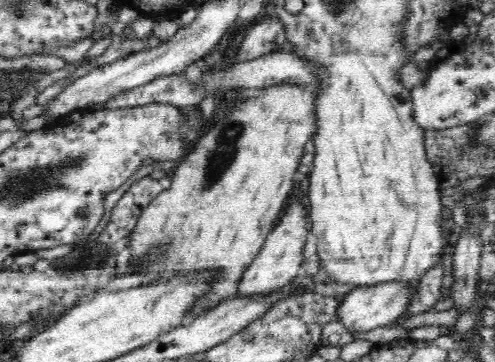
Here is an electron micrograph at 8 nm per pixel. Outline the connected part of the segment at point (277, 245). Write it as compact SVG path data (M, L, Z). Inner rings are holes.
M302 199L295 200L280 216L278 224L268 235L264 248L258 256L248 265L248 268L238 284L236 296L266 296L268 292L286 288L298 275L300 263L304 260L304 245L306 236L311 228L308 228L305 202Z

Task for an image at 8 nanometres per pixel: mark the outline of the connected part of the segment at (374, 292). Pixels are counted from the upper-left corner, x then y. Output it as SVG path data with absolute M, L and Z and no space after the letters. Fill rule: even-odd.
M387 283L368 287L356 287L346 293L339 302L337 318L350 334L370 332L380 326L386 327L397 324L404 317L407 306L411 303L415 292L420 286L410 283Z

